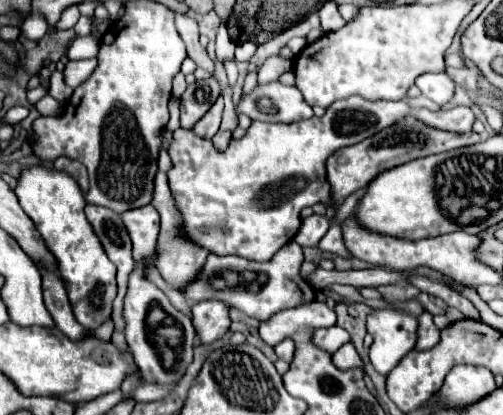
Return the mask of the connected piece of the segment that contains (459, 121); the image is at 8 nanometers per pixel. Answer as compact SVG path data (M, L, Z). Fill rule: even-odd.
M455 106L455 108L449 108L449 110L441 108L437 112L421 108L415 114L415 118L425 122L427 126L441 128L441 130L451 130L451 132L461 132L461 134L469 132L473 122L475 122L475 114L469 106Z

